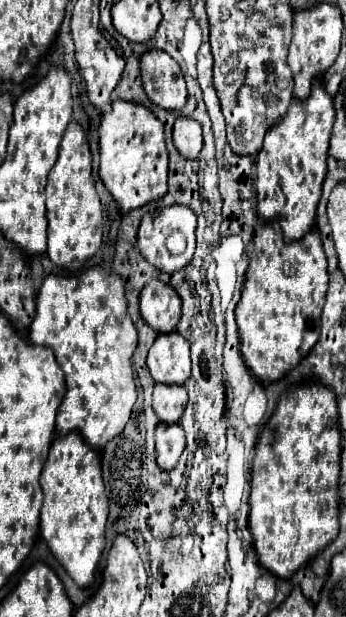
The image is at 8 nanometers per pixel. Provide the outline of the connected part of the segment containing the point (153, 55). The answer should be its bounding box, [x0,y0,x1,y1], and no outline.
[140,49,186,111]

